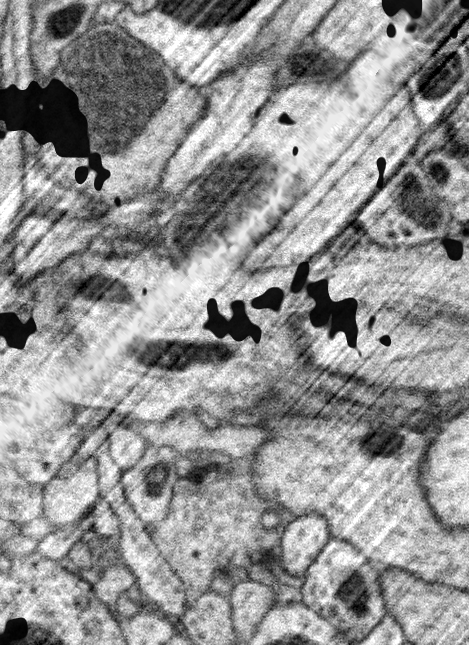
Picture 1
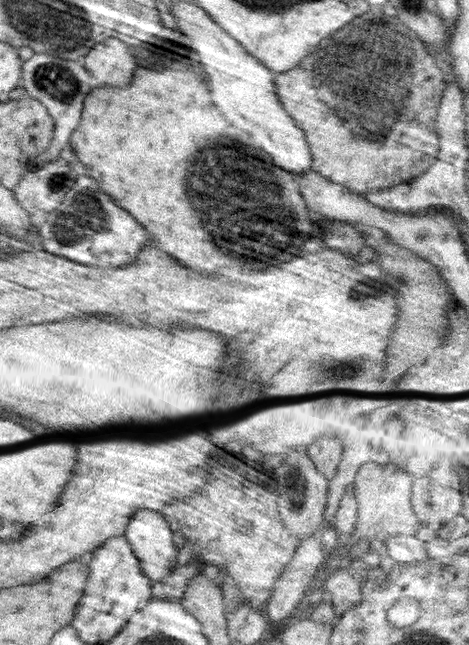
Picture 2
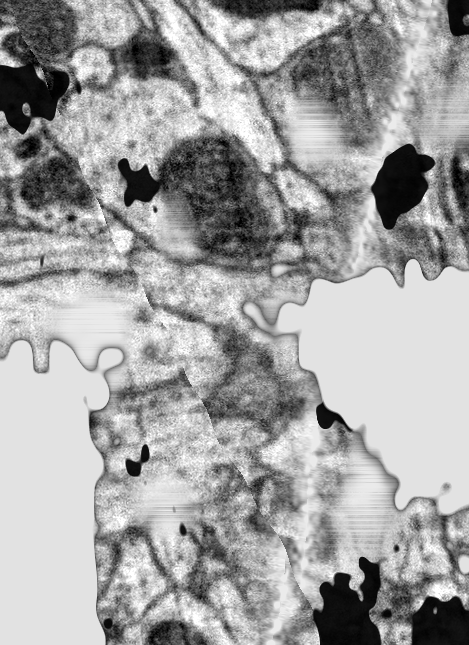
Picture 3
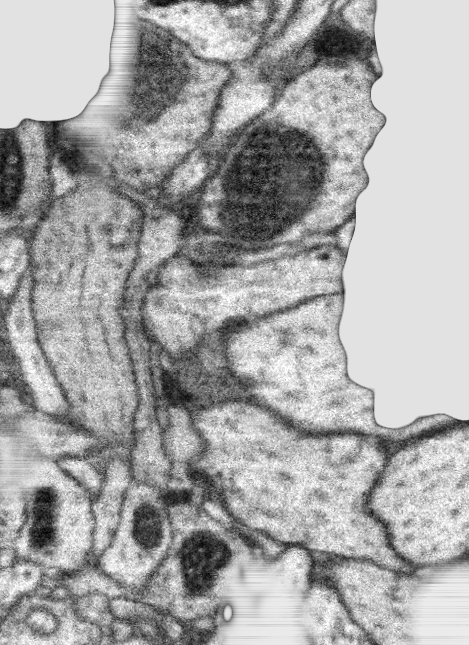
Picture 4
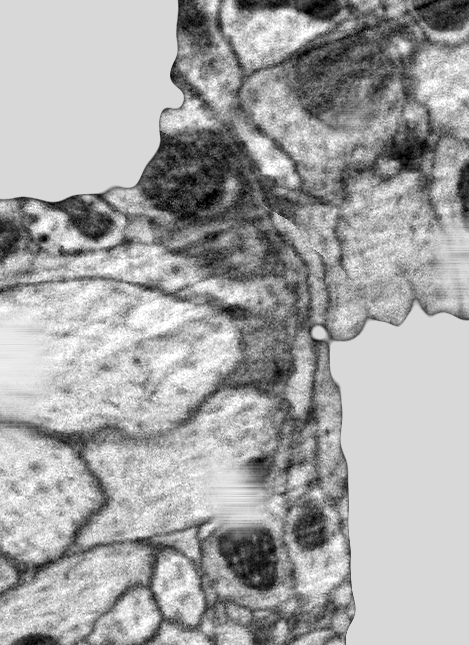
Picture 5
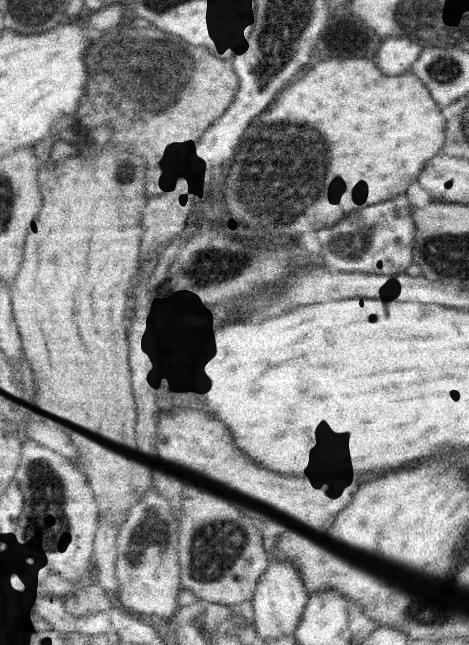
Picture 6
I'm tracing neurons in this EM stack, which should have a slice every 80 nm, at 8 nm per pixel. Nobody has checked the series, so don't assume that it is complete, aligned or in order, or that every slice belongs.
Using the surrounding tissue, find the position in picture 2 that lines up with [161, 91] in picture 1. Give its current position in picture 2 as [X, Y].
[323, 82]

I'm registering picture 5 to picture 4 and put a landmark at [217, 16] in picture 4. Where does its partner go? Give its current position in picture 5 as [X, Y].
[264, 27]

